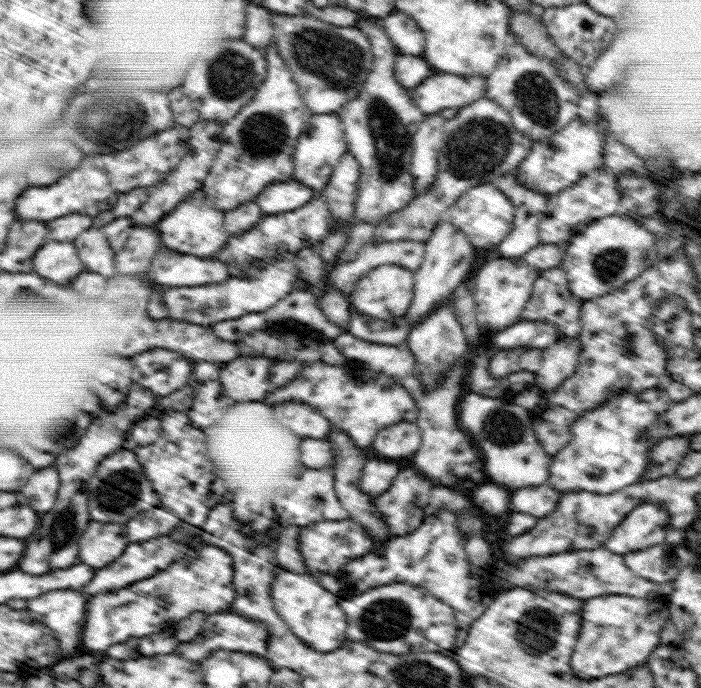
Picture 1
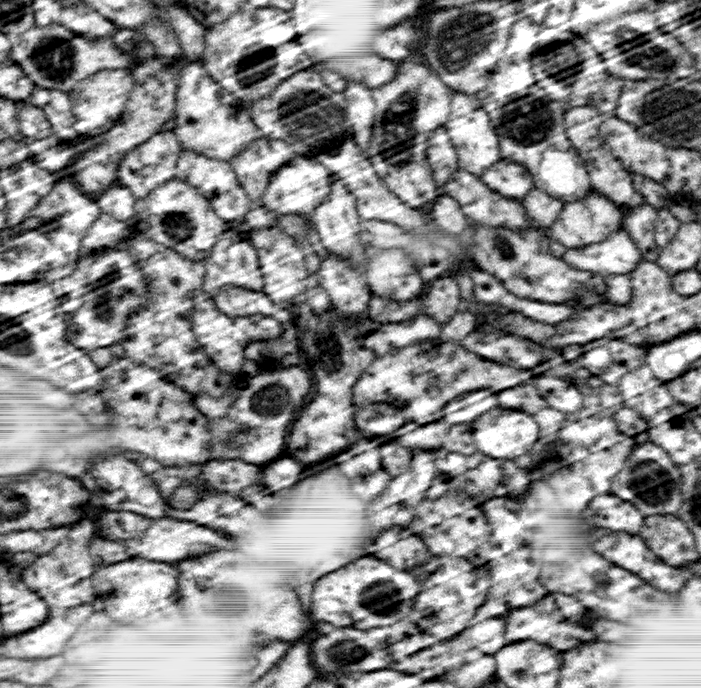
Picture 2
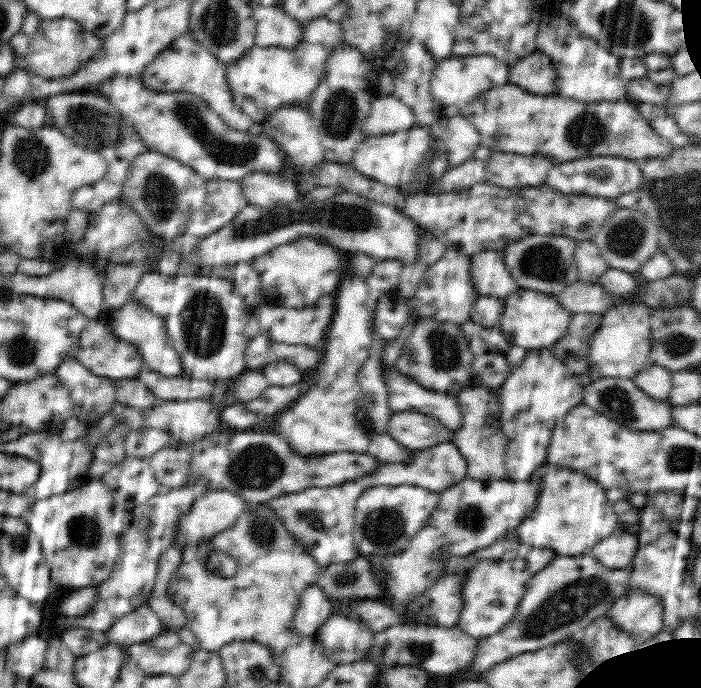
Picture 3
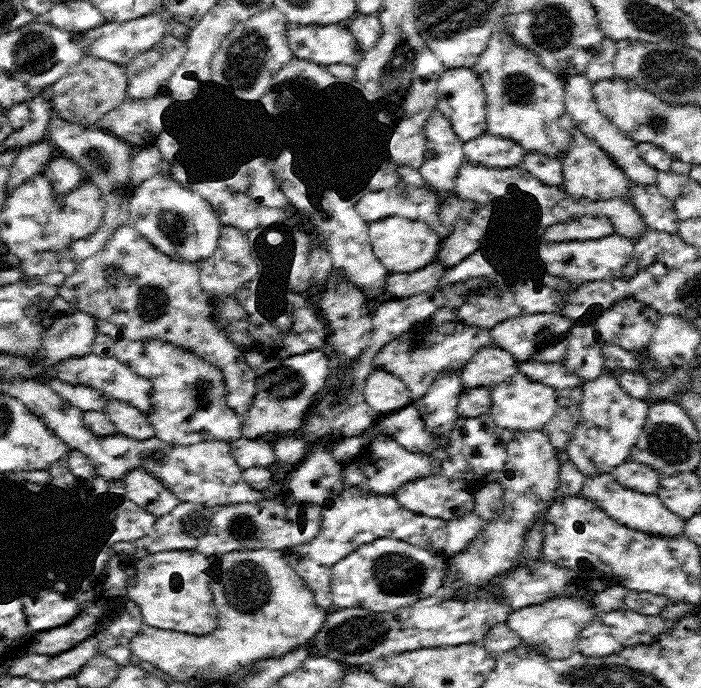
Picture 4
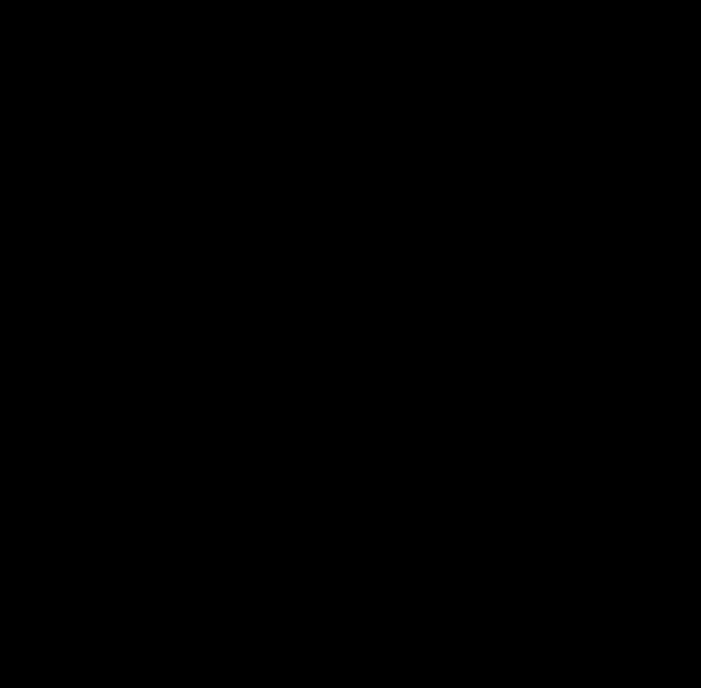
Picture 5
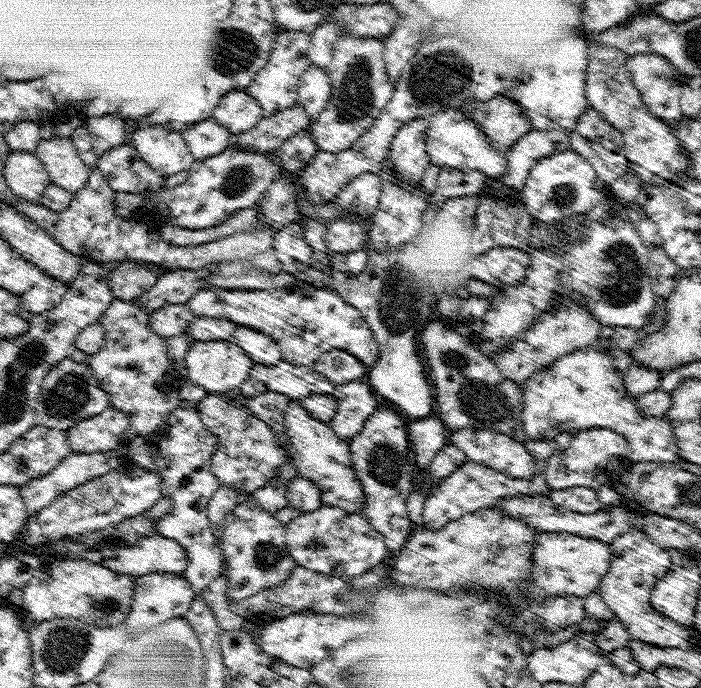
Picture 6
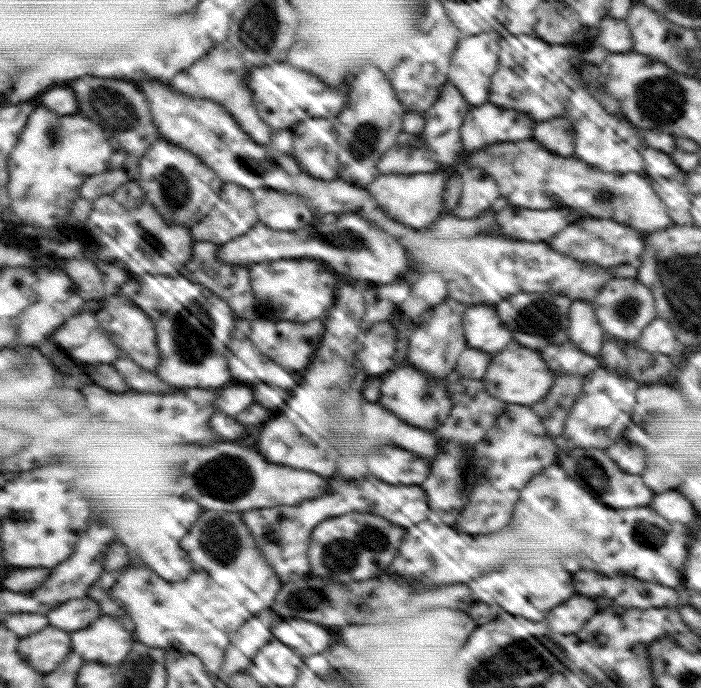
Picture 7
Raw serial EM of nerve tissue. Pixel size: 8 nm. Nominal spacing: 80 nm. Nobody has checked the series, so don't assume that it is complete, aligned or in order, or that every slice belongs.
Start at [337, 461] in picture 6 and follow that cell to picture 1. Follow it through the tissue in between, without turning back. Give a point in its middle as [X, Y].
[348, 458]

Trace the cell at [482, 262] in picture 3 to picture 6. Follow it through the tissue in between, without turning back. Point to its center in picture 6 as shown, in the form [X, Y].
[261, 349]

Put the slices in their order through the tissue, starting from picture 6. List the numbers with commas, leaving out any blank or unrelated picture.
6, 2, 1, 4, 7, 3

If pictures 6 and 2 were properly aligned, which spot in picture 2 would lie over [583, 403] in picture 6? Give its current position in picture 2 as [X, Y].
[133, 429]

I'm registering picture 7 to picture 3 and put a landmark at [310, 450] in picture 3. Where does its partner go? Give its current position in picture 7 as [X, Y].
[282, 467]

